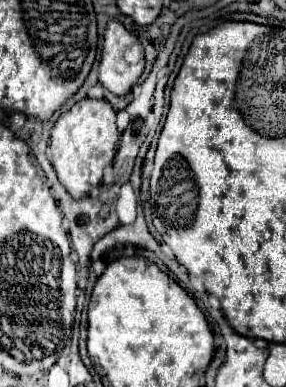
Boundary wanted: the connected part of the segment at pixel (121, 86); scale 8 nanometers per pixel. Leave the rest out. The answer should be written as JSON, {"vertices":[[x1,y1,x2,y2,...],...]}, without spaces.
{"vertices":[[109,19,103,35,99,83,115,95,125,95,143,73,143,49,139,39,117,19]]}

